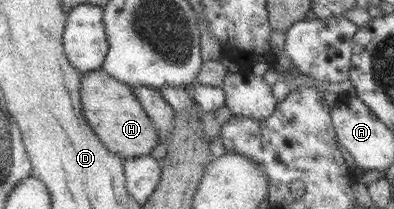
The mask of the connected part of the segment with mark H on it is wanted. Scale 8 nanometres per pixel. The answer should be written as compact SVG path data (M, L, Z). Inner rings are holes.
M104 68L85 74L81 95L88 123L112 153L128 160L150 155L154 147L161 143L160 133L144 109L143 102L136 97L133 87L112 77Z

